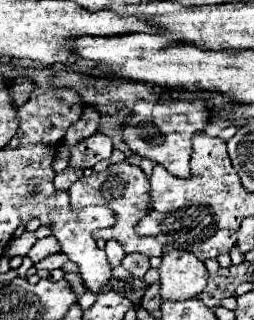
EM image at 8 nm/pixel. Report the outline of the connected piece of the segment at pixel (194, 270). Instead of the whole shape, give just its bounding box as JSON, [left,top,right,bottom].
[160,251,208,299]

